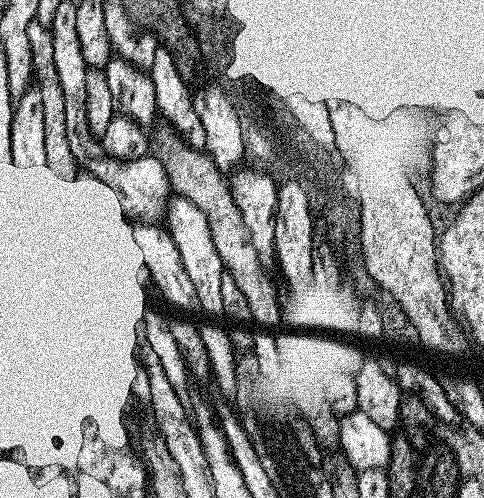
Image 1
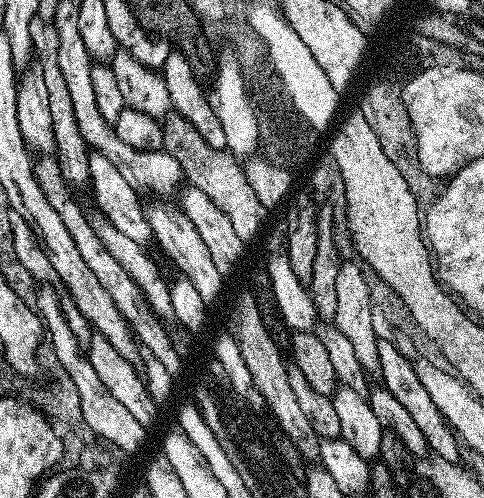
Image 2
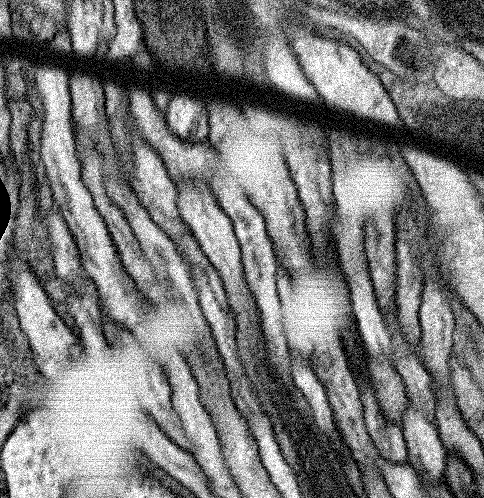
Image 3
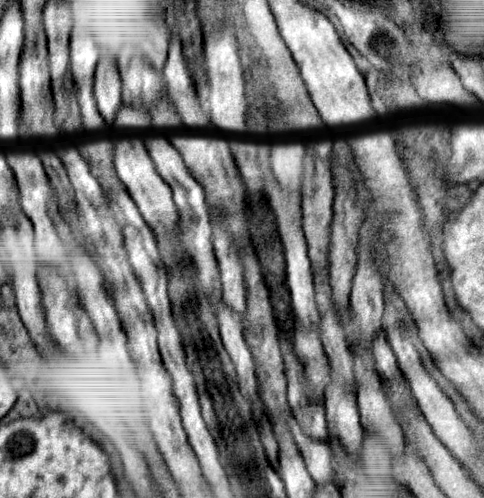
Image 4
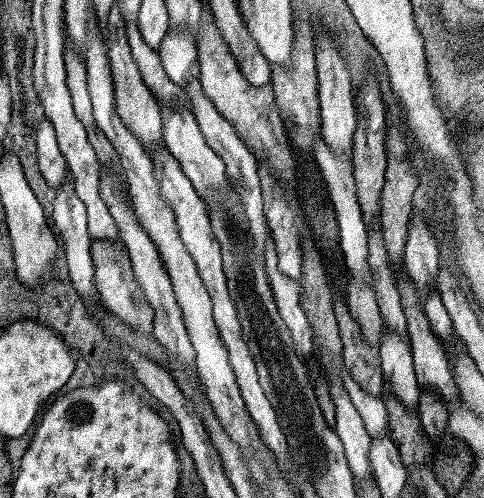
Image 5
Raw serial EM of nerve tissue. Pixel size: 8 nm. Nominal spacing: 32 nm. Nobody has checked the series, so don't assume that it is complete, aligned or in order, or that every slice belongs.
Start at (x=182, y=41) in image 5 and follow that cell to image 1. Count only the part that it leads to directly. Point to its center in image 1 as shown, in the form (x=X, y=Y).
(x=124, y=141)

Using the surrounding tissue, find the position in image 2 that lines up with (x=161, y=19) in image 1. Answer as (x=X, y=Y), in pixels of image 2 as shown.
(x=172, y=31)

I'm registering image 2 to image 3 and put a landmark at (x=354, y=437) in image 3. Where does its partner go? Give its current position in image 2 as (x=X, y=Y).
(x=281, y=406)

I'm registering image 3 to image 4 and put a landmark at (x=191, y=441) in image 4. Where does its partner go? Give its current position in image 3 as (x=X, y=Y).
(x=272, y=479)

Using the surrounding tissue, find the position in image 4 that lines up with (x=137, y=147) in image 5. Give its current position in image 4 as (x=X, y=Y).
(x=84, y=165)

